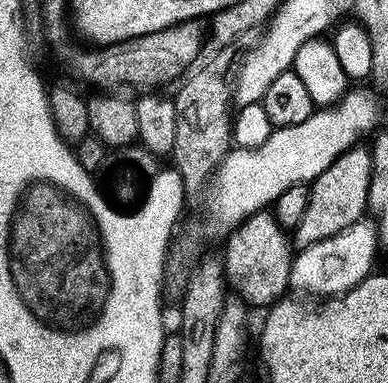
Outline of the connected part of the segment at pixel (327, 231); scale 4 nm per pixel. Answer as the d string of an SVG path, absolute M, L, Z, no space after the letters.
M355 146L349 148L324 174L320 174L309 185L310 201L303 217L292 232L295 245L305 246L324 242L324 238L332 238L332 234L340 234L340 230L348 230L358 220L367 215L368 190L372 178L372 156L369 147Z

